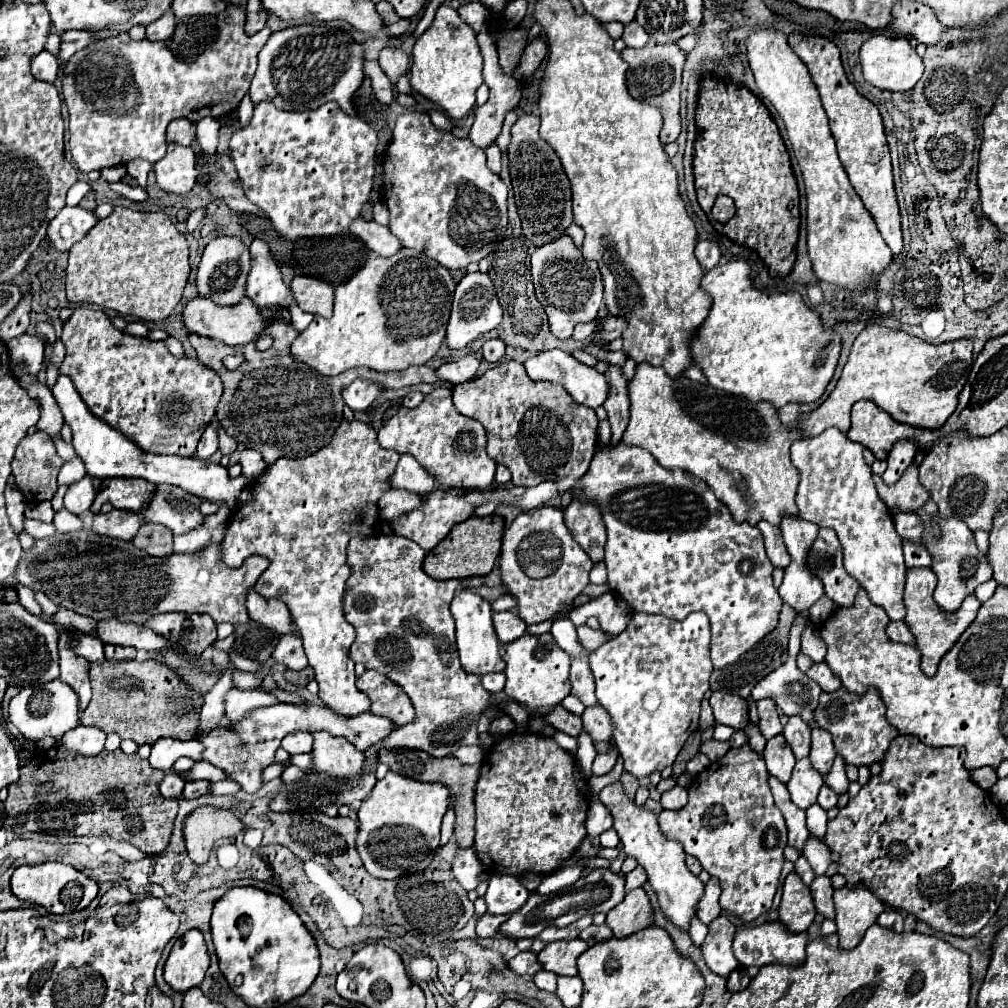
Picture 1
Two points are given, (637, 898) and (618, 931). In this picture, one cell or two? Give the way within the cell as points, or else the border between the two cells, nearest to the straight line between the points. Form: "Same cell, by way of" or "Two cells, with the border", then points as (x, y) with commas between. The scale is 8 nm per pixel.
Same cell, by way of (631, 914)

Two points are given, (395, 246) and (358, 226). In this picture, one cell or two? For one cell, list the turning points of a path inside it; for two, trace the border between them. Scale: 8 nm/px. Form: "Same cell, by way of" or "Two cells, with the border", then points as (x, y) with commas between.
Same cell, by way of (376, 242)

